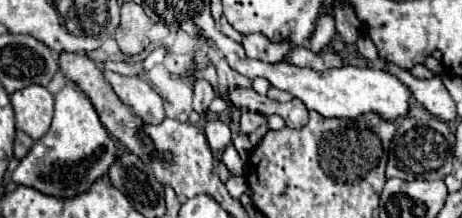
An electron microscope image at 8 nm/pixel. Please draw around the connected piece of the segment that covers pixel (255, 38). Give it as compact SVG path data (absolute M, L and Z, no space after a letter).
M259 33L245 35L243 47L245 47L245 53L247 53L249 59L259 59L263 63L279 63L293 49L291 43L287 43L287 39L275 43L275 41L267 39L265 35L259 35Z

